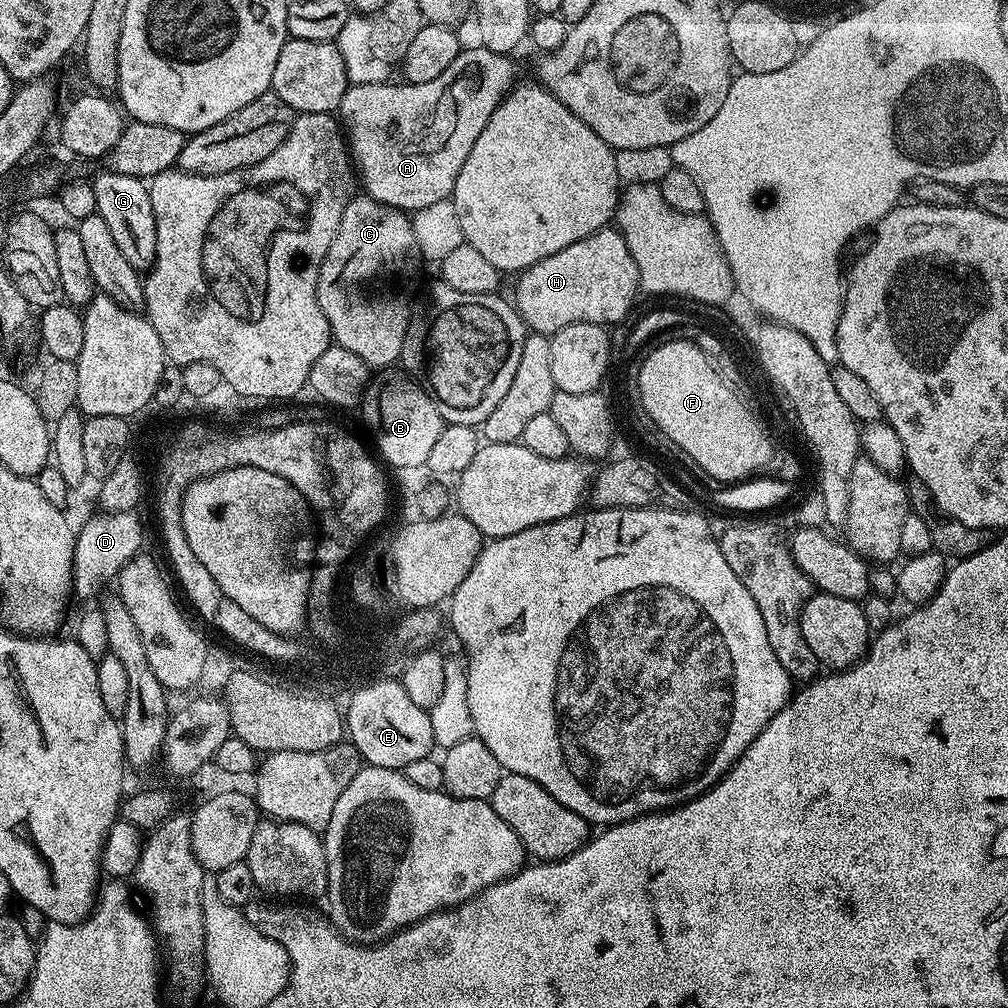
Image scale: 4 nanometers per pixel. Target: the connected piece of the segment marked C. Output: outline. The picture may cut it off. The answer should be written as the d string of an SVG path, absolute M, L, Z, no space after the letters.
M367 194L353 195L351 202L346 206L346 211L342 214L342 223L338 225L338 234L334 234L334 242L330 242L330 250L326 250L326 258L320 267L318 274L318 286L316 287L316 297L318 306L322 314L326 316L326 322L332 331L332 338L335 344L342 346L350 352L356 354L369 369L384 370L389 366L395 365L400 360L402 346L404 345L404 335L408 329L408 317L410 315L410 300L408 304L408 287L412 284L412 279L416 276L416 267L421 267L422 261L416 250L416 239L412 229L412 221L409 213L400 211L394 206L386 206L378 202L373 196Z

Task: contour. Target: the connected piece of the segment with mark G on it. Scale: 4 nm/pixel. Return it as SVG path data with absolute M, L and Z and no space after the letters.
M107 170L101 172L97 180L91 181L96 215L102 218L102 222L106 222L126 262L130 262L130 266L134 266L137 272L147 273L156 257L156 223L148 184L138 178L130 178L130 174L114 174Z

